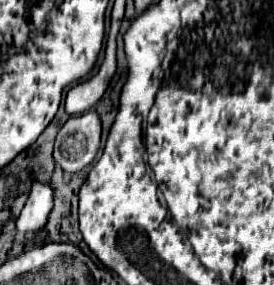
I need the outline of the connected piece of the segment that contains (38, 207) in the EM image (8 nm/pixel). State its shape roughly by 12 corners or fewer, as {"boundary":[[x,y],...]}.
{"boundary":[[34,181],[16,219],[18,231],[38,231],[52,209],[52,189]]}

